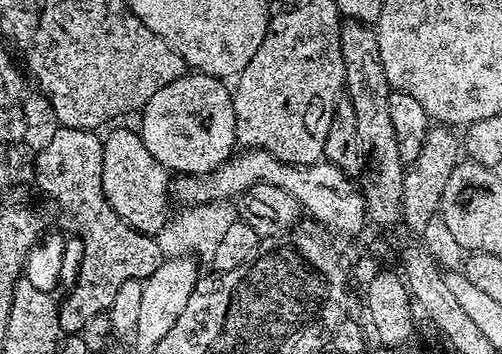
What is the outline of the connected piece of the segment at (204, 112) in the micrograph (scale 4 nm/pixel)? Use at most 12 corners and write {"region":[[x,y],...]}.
{"region":[[188,71],[144,104],[146,151],[202,177],[238,145],[221,78]]}

